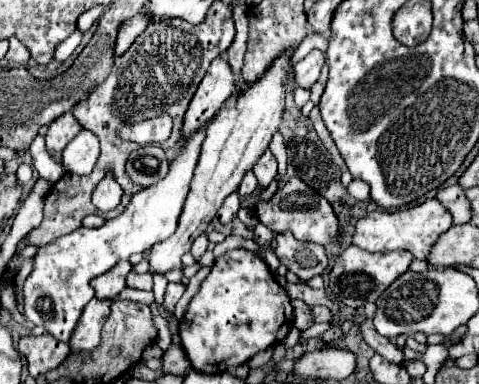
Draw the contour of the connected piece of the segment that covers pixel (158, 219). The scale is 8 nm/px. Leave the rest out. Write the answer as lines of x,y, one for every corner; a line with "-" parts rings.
196,130
188,140
184,140
182,150
170,162
166,178
140,190
132,196
126,210
106,220
100,228
78,228
74,234
66,234
36,252
34,268
24,282
24,316
36,326
42,326
60,342
70,342
70,336
82,316
84,306
94,298
90,280
98,274
110,270
118,260
130,258
132,254
142,254
154,244
168,240
176,232
178,216
182,212
184,200
190,190
190,180
202,150
206,130

